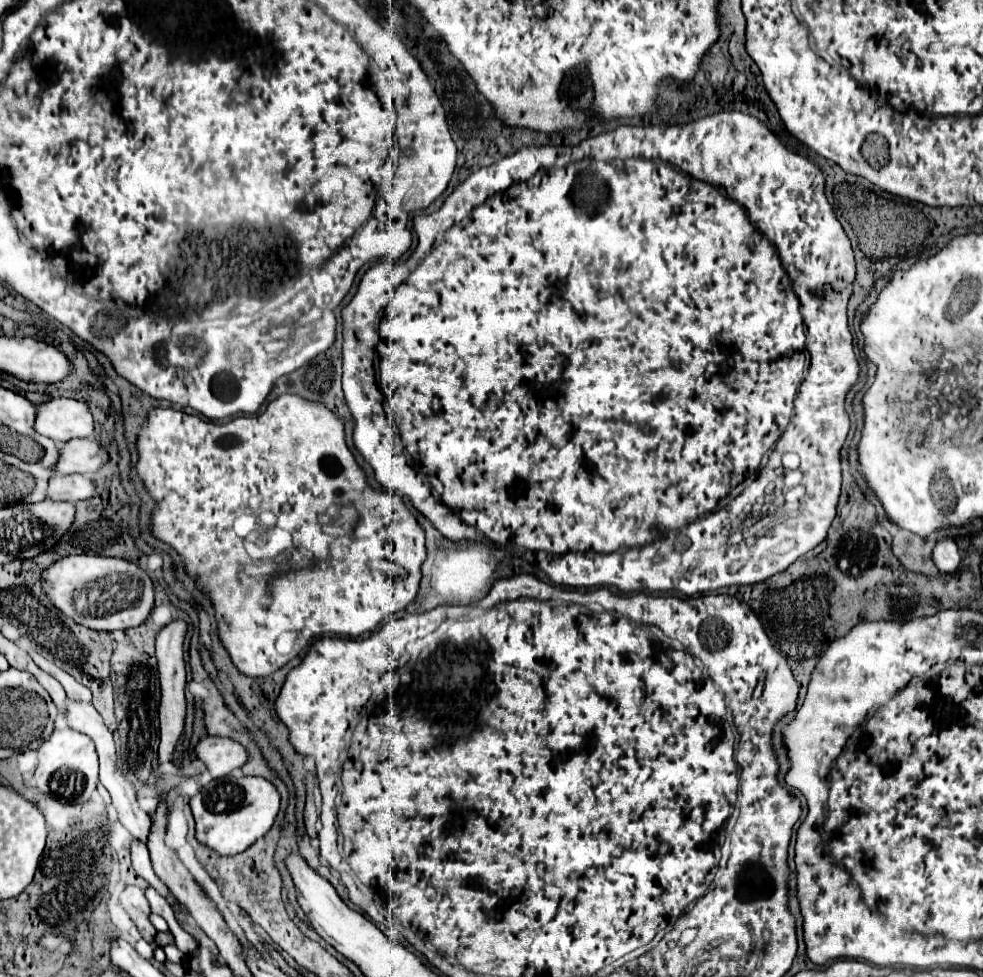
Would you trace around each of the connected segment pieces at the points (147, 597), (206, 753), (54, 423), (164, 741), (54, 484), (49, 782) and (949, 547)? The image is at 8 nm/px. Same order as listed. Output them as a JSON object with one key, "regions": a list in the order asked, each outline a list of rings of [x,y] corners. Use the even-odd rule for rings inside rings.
{"regions":[[[[81,554],[81,556],[67,556],[59,562],[51,564],[43,572],[43,580],[51,580],[53,586],[49,590],[49,600],[67,616],[71,616],[75,622],[93,628],[93,630],[127,630],[133,626],[143,624],[151,610],[155,608],[155,584],[149,578],[145,570],[141,570],[137,564],[125,560],[125,558],[107,558],[97,554]]],[[[207,736],[201,738],[201,742],[195,748],[197,758],[201,758],[213,778],[223,778],[231,770],[241,768],[249,760],[249,752],[245,746],[231,738],[219,738],[219,736]]],[[[55,398],[37,406],[35,430],[55,442],[95,438],[95,418],[85,402]]],[[[173,620],[165,628],[161,628],[157,636],[157,660],[159,660],[159,676],[161,676],[161,706],[159,706],[159,720],[161,720],[161,744],[159,744],[159,766],[173,762],[175,746],[185,730],[185,636],[187,636],[187,622]]],[[[83,474],[53,476],[47,490],[47,496],[51,500],[65,500],[65,502],[89,500],[95,494],[97,494],[97,484],[89,476],[83,476]]],[[[71,728],[55,730],[41,746],[39,746],[39,766],[35,770],[37,788],[47,794],[55,796],[63,802],[87,802],[97,788],[99,776],[99,762],[95,754],[95,746],[91,738]]],[[[941,536],[933,548],[933,562],[941,572],[955,572],[961,558],[957,552],[957,544],[949,536]]]]}

